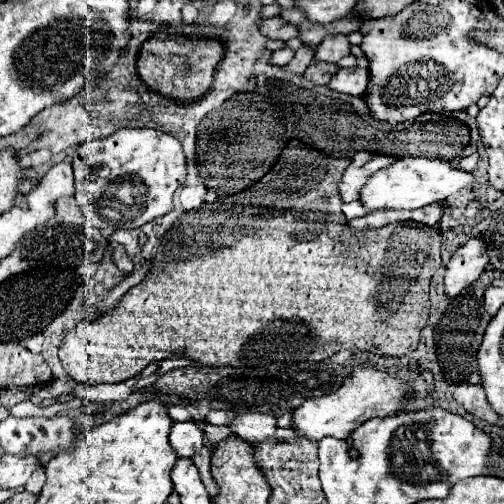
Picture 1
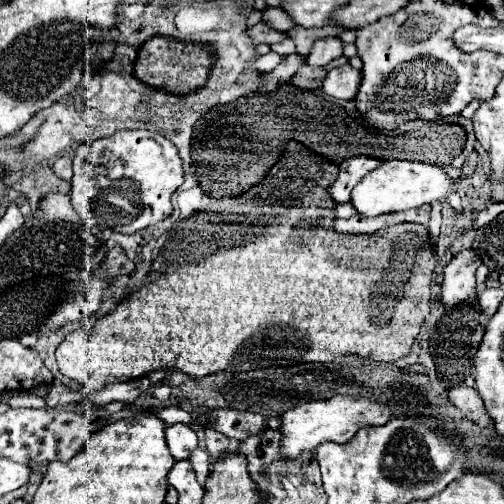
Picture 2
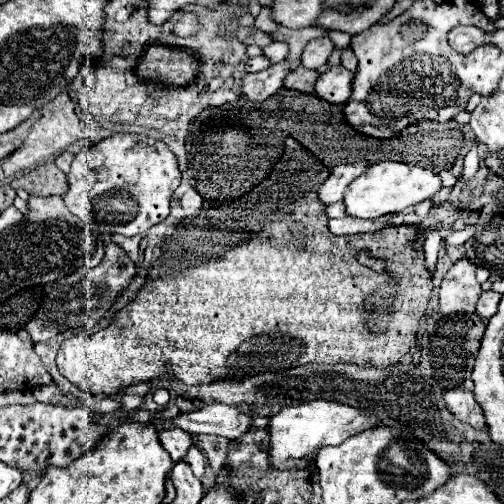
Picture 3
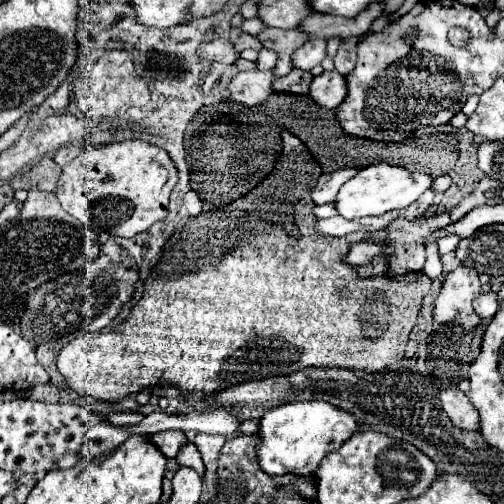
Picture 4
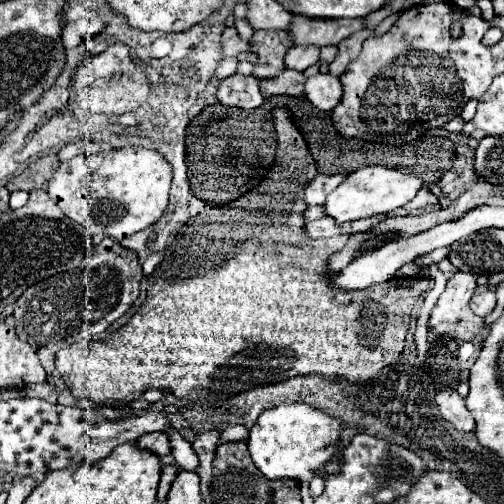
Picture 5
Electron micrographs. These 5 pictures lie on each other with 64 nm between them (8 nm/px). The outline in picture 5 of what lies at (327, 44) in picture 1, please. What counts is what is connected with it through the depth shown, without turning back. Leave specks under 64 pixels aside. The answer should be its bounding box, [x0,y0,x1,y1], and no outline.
[284,46,320,70]

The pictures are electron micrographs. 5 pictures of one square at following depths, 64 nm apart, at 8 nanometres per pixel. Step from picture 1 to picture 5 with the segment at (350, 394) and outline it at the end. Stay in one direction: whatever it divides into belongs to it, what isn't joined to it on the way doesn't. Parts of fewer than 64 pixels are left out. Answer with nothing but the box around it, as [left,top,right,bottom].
[246,404,344,490]

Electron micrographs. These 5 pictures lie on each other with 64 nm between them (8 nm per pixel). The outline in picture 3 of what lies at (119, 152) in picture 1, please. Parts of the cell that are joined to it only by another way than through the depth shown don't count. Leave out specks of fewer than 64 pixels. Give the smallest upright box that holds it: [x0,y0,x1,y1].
[62,134,180,236]

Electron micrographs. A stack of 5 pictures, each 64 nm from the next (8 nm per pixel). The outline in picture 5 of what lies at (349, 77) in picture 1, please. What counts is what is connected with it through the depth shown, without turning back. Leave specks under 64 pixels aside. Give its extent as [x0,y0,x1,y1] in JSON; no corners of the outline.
[304,74,342,112]

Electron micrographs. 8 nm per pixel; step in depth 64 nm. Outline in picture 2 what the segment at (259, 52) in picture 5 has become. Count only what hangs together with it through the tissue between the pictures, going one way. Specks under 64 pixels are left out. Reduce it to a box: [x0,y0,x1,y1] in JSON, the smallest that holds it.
[286,26,326,56]

